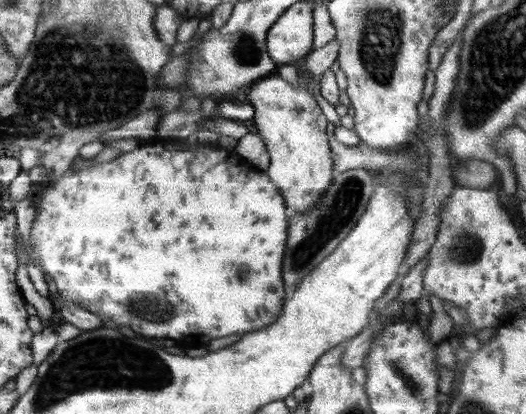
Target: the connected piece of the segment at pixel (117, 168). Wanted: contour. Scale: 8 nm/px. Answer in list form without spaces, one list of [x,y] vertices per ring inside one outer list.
[[[162,141],[146,142],[133,151],[122,153],[109,162],[97,163],[87,169],[68,169],[59,177],[48,178],[47,190],[41,187],[35,203],[41,204],[39,214],[34,217],[30,248],[33,250],[32,260],[39,259],[47,275],[51,275],[53,283],[58,287],[62,299],[79,304],[99,317],[107,317],[119,325],[131,327],[139,335],[147,337],[165,337],[179,339],[191,347],[207,343],[209,339],[227,337],[237,333],[246,334],[267,327],[281,313],[285,300],[285,284],[282,276],[283,253],[286,251],[288,238],[288,209],[277,186],[269,176],[255,169],[244,158],[229,149],[210,149],[200,151],[191,149],[165,148]]]

